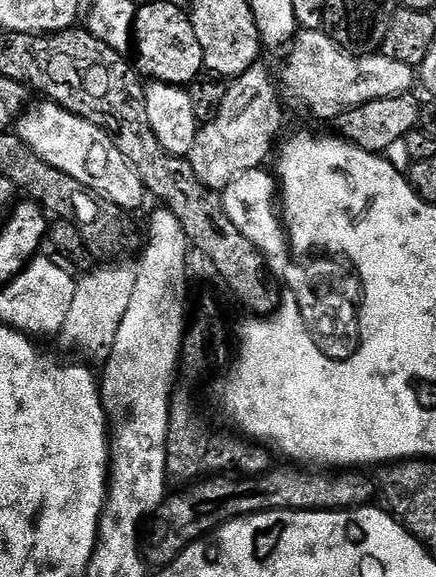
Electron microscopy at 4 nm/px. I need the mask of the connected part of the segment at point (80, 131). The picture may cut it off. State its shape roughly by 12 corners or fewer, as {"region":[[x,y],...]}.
{"region":[[49,101],[16,134],[73,179],[118,161],[101,127]]}

